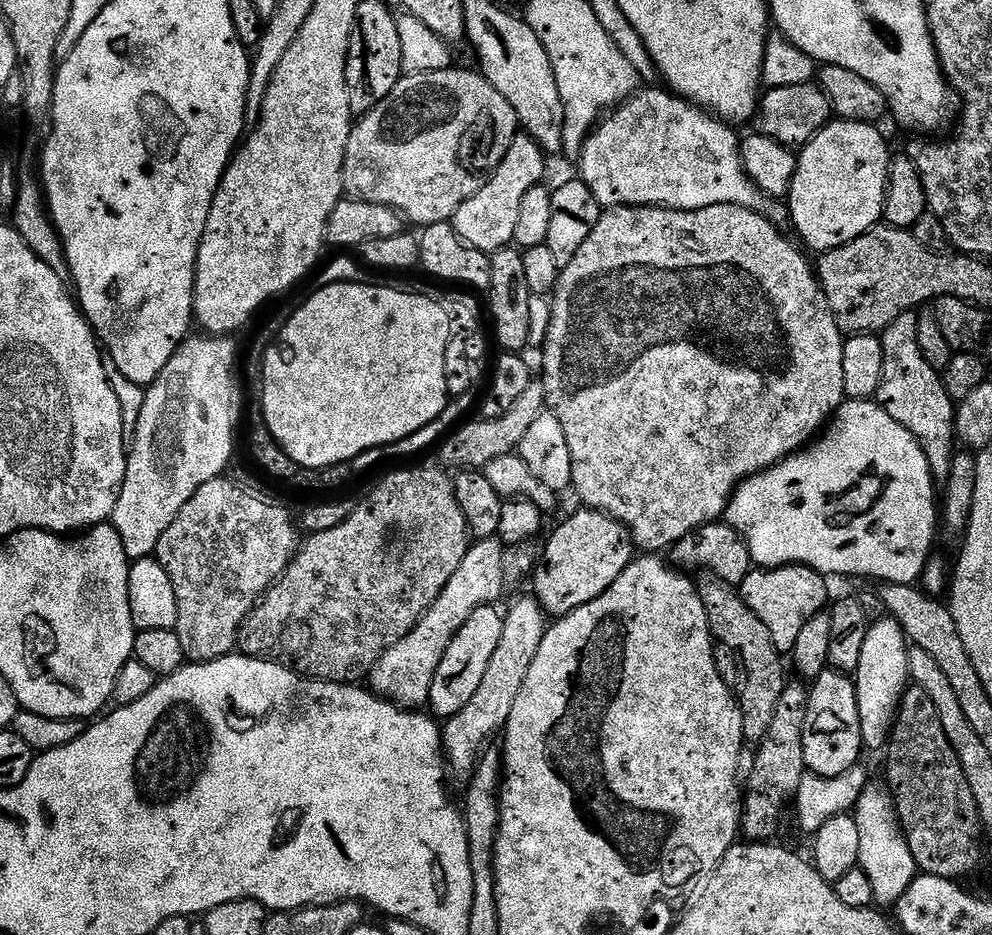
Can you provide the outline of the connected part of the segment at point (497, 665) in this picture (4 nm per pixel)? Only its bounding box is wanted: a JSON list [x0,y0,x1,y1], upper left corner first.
[442,598,550,786]

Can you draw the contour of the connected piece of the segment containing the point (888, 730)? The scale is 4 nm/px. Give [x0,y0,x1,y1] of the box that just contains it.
[854,618,909,752]

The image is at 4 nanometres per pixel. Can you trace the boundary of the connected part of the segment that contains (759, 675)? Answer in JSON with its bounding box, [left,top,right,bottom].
[698,578,786,746]

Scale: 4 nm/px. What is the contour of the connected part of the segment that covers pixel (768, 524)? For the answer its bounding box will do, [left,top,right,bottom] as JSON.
[726,399,938,585]

